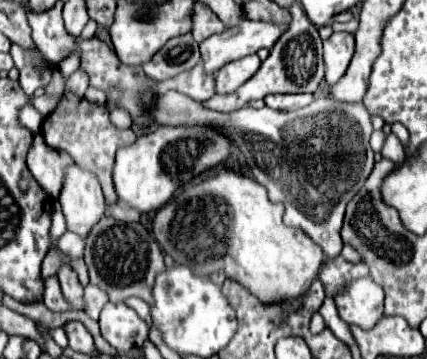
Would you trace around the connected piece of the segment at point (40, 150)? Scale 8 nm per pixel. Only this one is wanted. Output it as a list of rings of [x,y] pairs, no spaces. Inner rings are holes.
[[[36,134],[32,140],[32,148],[28,150],[28,156],[26,156],[26,164],[28,164],[28,170],[32,172],[32,176],[36,178],[36,182],[52,198],[56,198],[62,188],[64,168],[72,164],[72,158],[66,152],[48,148],[44,138],[40,134]]]

